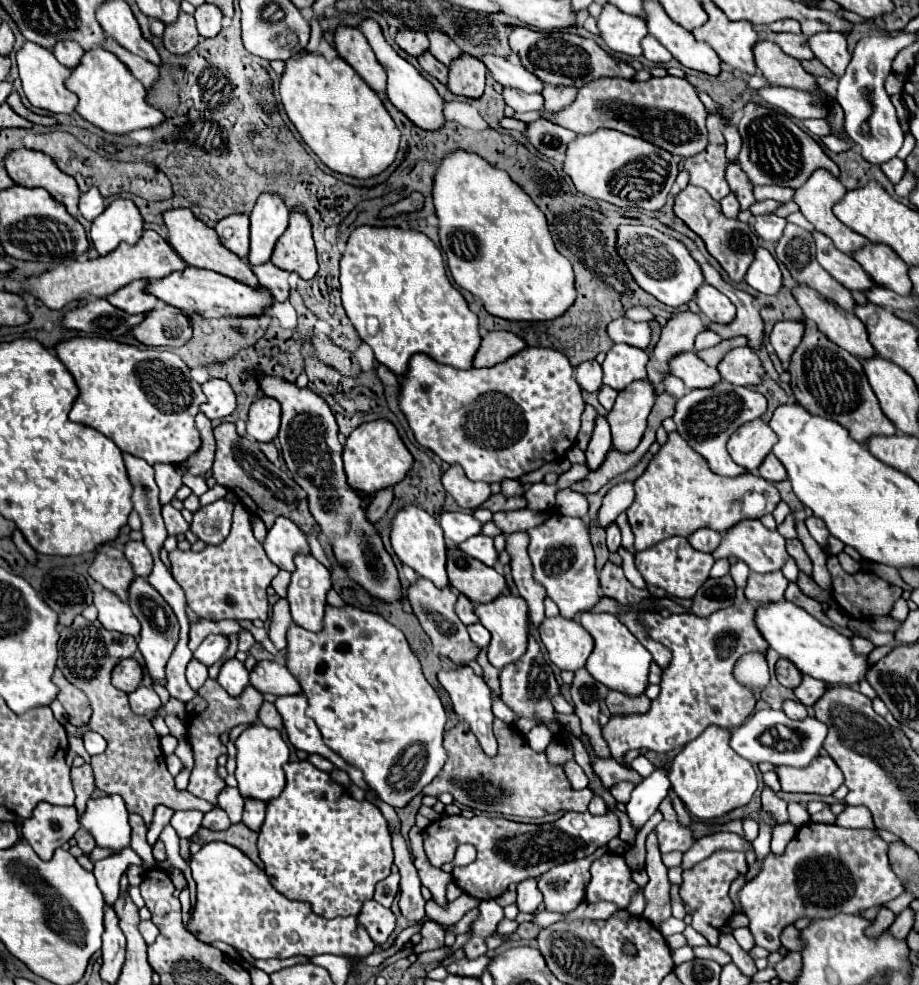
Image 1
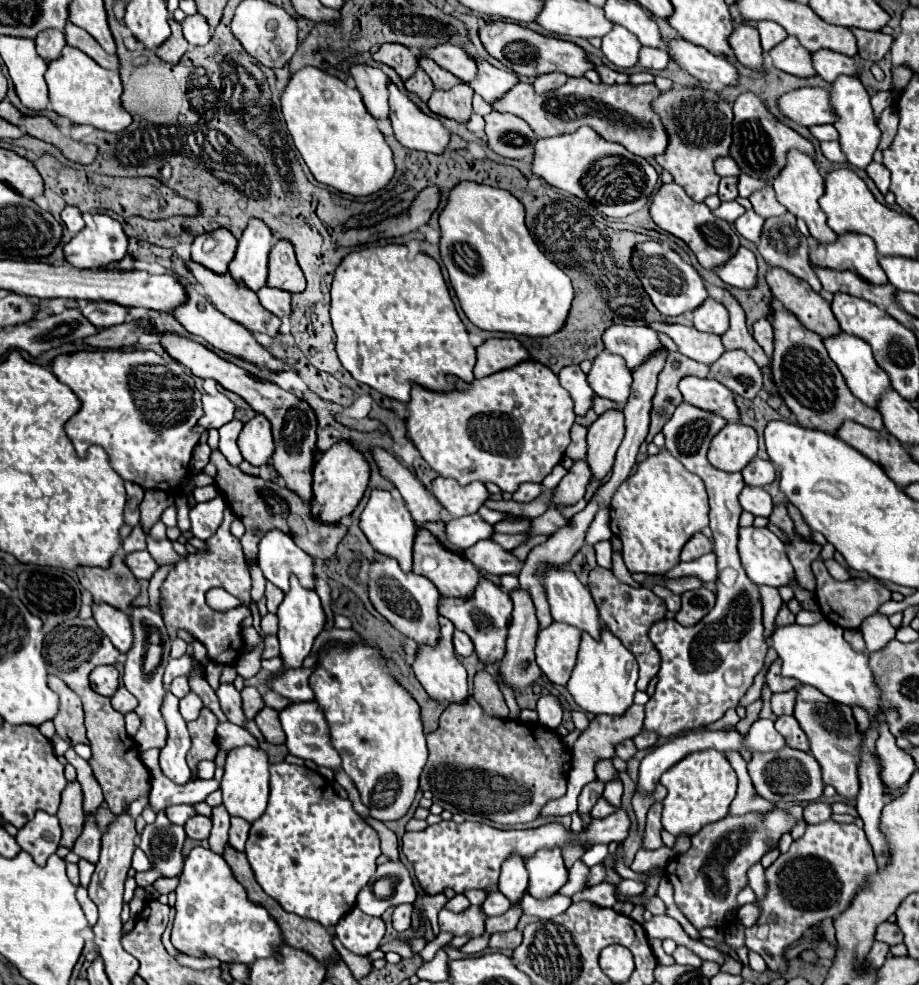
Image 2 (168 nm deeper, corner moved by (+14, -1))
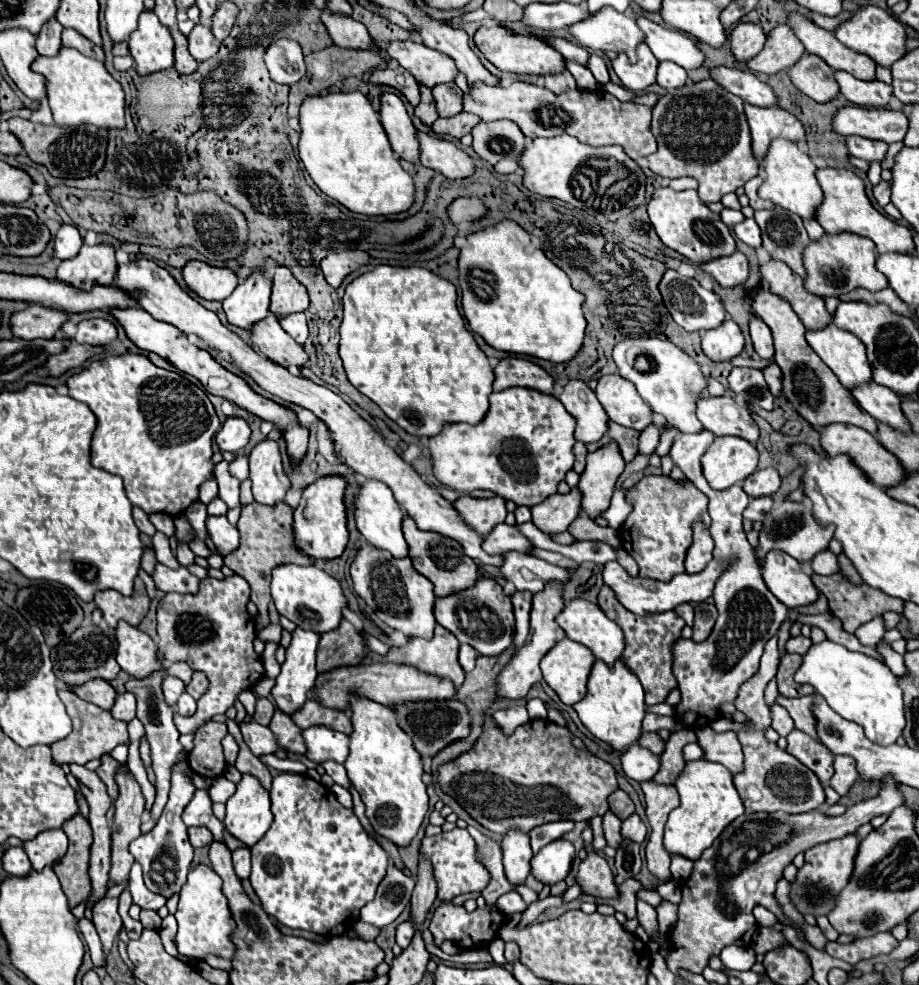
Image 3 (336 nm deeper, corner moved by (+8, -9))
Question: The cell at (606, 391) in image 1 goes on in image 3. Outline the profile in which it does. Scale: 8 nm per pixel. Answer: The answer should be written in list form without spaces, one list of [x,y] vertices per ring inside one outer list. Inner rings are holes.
[[[610,422],[608,436],[618,444],[624,462],[632,462],[634,456],[638,454],[638,438],[640,438],[640,432],[634,432],[632,428],[622,428],[620,424]]]

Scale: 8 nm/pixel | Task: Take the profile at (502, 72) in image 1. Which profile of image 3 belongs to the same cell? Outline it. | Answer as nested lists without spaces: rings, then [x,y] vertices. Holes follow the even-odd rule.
[[[392,40],[386,44],[386,52],[392,56],[392,60],[408,70],[416,80],[422,80],[422,84],[428,88],[452,82],[458,72],[456,64],[448,56],[426,48],[422,42]]]

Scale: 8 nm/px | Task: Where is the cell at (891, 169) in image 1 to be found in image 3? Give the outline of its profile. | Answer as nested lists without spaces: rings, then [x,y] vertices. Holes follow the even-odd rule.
[[[884,180],[874,188],[874,198],[880,206],[886,206],[890,202],[890,186]]]

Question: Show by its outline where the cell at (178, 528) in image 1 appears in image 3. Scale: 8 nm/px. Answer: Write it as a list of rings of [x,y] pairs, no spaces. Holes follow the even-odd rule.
[[[178,544],[176,558],[178,558],[178,562],[180,562],[180,564],[184,564],[184,566],[194,564],[194,554],[192,554],[192,550],[188,548],[188,544]]]

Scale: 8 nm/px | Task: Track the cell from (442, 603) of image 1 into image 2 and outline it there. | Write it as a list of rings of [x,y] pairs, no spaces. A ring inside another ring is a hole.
[[[380,556],[382,564],[372,562],[370,566],[370,600],[374,608],[404,636],[416,640],[420,646],[436,646],[440,642],[440,624],[438,624],[438,600],[440,592],[436,586],[418,574],[406,574],[400,570],[396,560]]]

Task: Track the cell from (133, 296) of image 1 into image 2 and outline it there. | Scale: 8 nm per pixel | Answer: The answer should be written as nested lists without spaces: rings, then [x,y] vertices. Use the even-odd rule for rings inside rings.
[[[88,302],[82,308],[84,316],[88,316],[88,320],[92,320],[92,324],[96,324],[98,328],[108,328],[114,324],[122,324],[128,320],[128,308],[114,304],[114,302]]]

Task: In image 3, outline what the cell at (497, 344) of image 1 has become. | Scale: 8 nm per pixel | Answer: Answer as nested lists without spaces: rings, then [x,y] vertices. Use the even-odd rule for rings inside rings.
[[[504,358],[494,368],[494,374],[494,390],[498,392],[512,386],[522,386],[538,390],[542,394],[554,394],[554,380],[550,378],[550,374],[526,358]]]

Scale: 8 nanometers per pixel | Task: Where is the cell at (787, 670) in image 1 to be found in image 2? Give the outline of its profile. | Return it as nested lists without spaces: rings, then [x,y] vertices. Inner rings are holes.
[[[774,660],[772,666],[768,668],[768,674],[766,674],[766,684],[772,692],[788,692],[792,688],[796,688],[800,682],[798,680],[792,680],[792,678],[784,678],[780,674],[780,660]]]

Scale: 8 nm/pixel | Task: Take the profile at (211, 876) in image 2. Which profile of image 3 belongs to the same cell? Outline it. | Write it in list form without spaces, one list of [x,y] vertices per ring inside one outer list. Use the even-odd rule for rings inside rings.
[[[196,866],[188,872],[188,880],[182,886],[180,902],[176,910],[178,934],[176,944],[182,956],[194,956],[204,960],[208,954],[218,954],[222,958],[234,956],[234,946],[230,944],[230,932],[234,932],[234,920],[230,920],[230,910],[226,898],[222,896],[222,880],[210,866]]]

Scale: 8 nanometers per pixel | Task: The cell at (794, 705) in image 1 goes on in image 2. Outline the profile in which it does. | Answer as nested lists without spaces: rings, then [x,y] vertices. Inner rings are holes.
[[[780,716],[776,720],[776,730],[786,738],[786,744],[796,750],[808,750],[808,738],[804,736],[804,730],[796,722],[794,716]]]

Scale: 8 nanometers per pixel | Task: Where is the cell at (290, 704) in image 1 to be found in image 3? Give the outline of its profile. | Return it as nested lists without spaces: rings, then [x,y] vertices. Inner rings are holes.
[[[306,728],[302,732],[306,746],[308,746],[308,758],[316,764],[324,762],[324,760],[334,760],[338,764],[344,764],[350,748],[348,748],[348,736],[338,734],[330,728]]]

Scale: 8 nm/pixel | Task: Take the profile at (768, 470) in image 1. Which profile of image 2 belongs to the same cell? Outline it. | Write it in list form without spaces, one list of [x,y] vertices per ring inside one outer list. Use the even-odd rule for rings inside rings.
[[[754,458],[744,470],[742,470],[744,482],[748,486],[766,486],[776,478],[774,466],[770,460],[762,460],[762,458]]]

